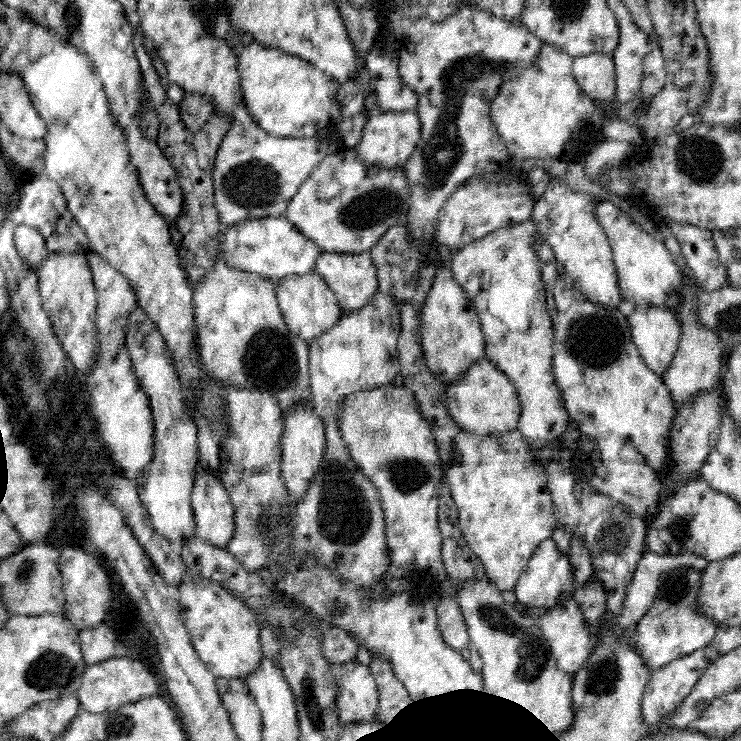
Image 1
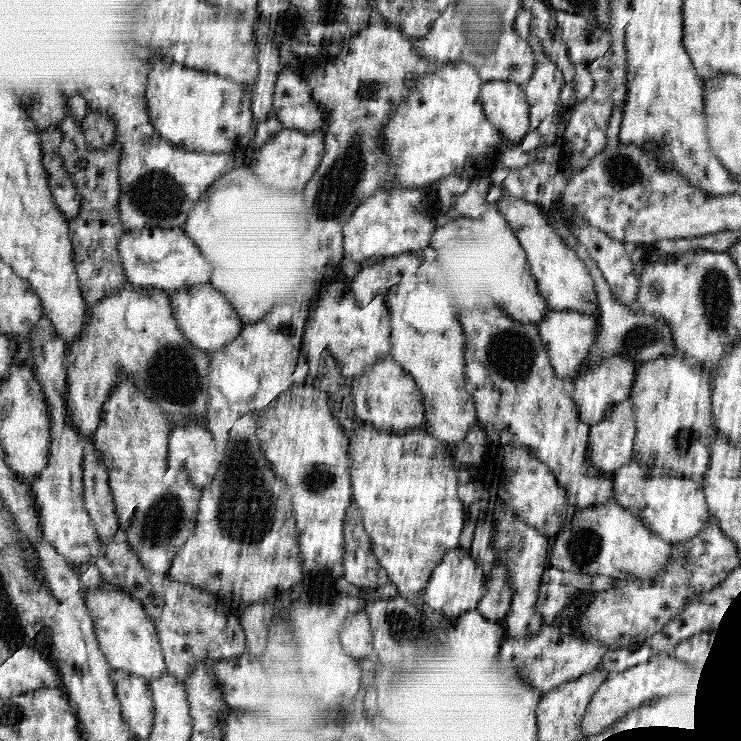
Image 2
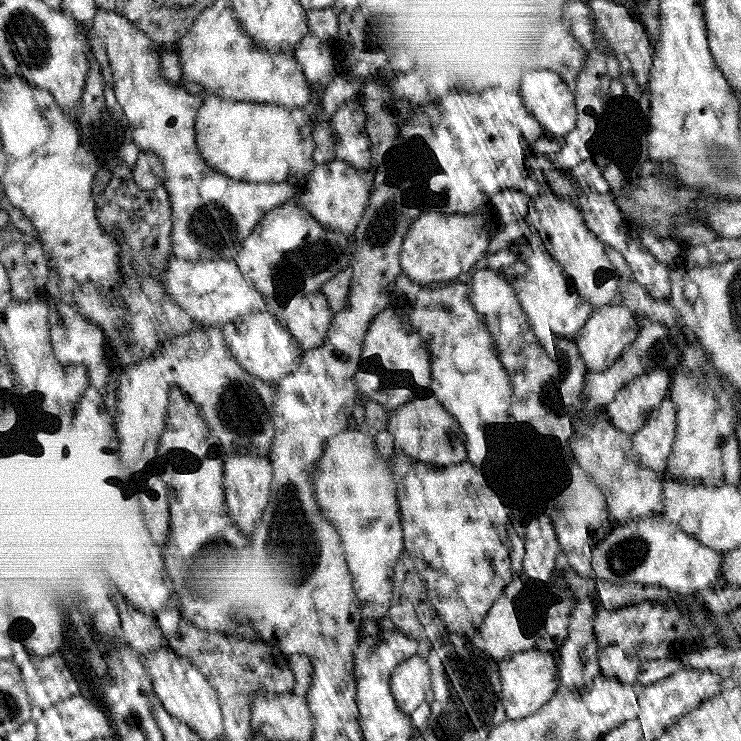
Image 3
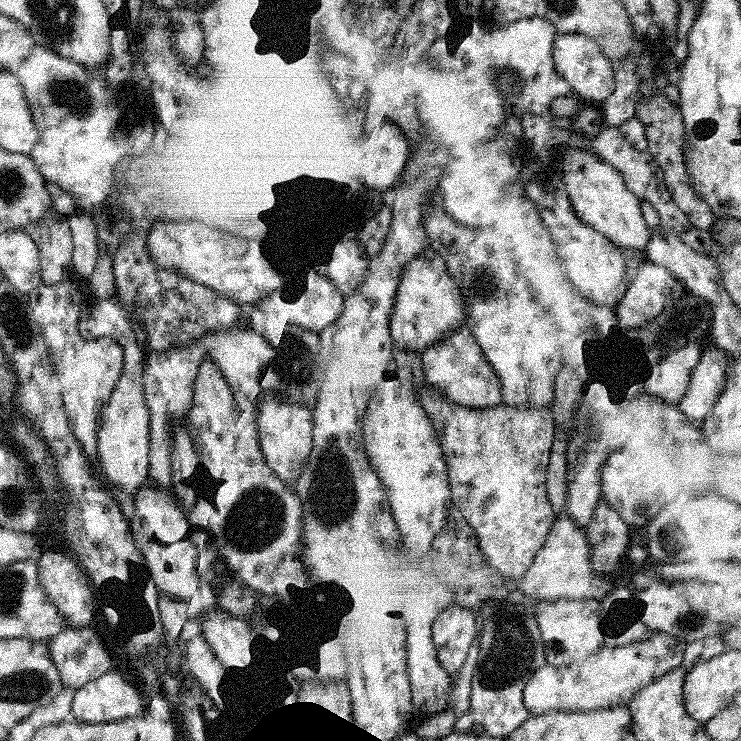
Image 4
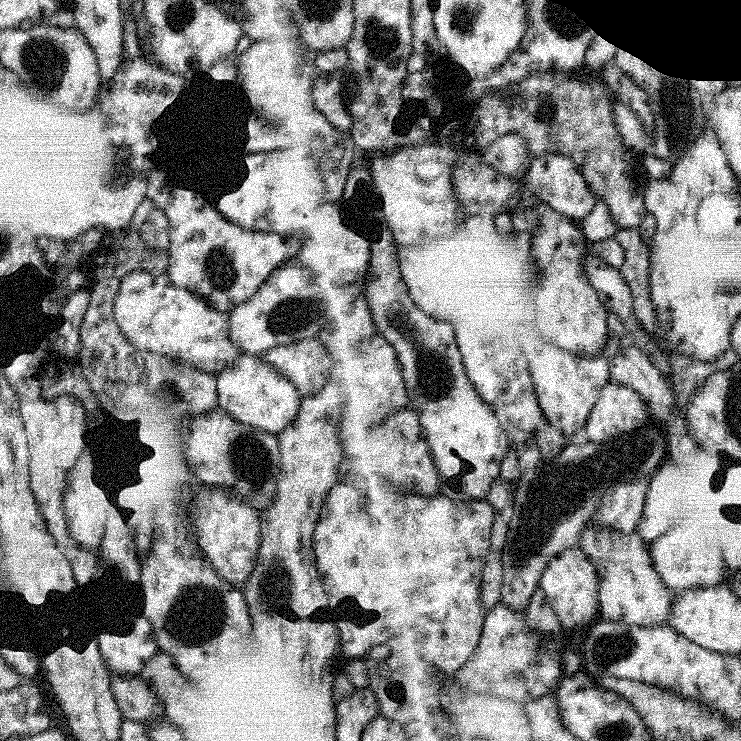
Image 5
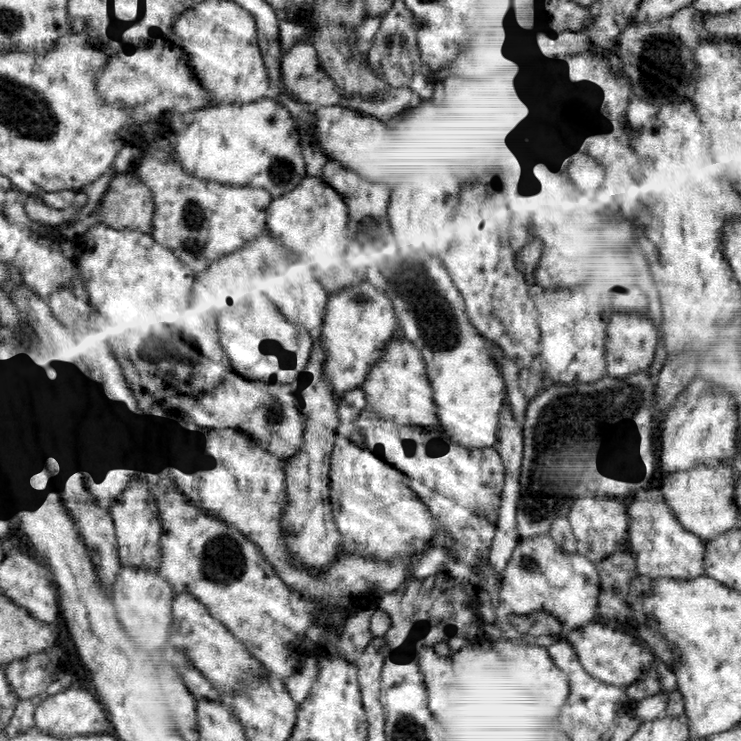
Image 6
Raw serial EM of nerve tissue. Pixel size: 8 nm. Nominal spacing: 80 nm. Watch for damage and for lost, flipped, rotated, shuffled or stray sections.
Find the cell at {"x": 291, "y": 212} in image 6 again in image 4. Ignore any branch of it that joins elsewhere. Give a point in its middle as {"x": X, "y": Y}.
{"x": 375, "y": 150}

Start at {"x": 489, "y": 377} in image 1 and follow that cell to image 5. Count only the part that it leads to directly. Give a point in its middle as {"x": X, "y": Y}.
{"x": 399, "y": 449}

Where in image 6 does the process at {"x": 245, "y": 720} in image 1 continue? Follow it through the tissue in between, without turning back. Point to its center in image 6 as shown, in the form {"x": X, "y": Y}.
{"x": 182, "y": 704}

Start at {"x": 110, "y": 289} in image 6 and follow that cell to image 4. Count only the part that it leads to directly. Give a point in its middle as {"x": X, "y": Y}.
{"x": 240, "y": 269}

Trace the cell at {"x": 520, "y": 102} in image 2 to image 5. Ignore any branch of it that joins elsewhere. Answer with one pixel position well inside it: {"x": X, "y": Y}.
{"x": 558, "y": 179}

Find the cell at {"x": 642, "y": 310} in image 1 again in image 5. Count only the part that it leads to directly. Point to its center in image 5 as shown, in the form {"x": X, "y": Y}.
{"x": 620, "y": 409}

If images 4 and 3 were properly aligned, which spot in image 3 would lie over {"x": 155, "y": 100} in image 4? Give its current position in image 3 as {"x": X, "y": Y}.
{"x": 126, "y": 126}

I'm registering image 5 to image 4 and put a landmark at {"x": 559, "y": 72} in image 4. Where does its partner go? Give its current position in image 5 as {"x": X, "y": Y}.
{"x": 539, "y": 184}

